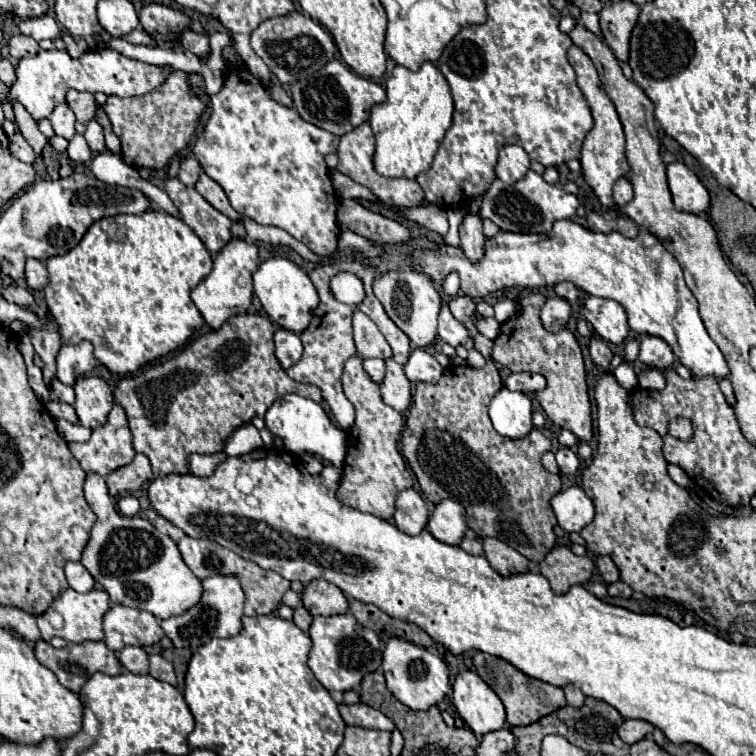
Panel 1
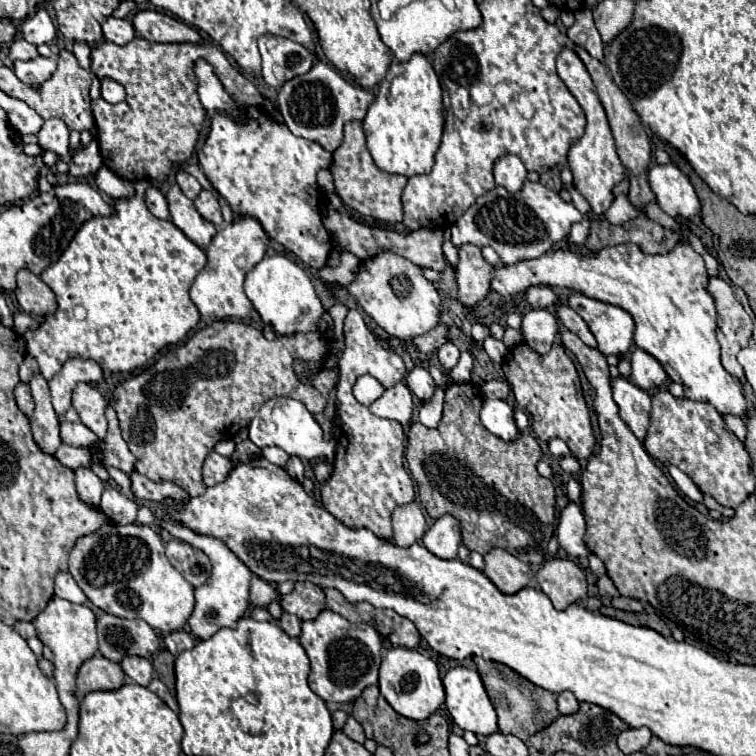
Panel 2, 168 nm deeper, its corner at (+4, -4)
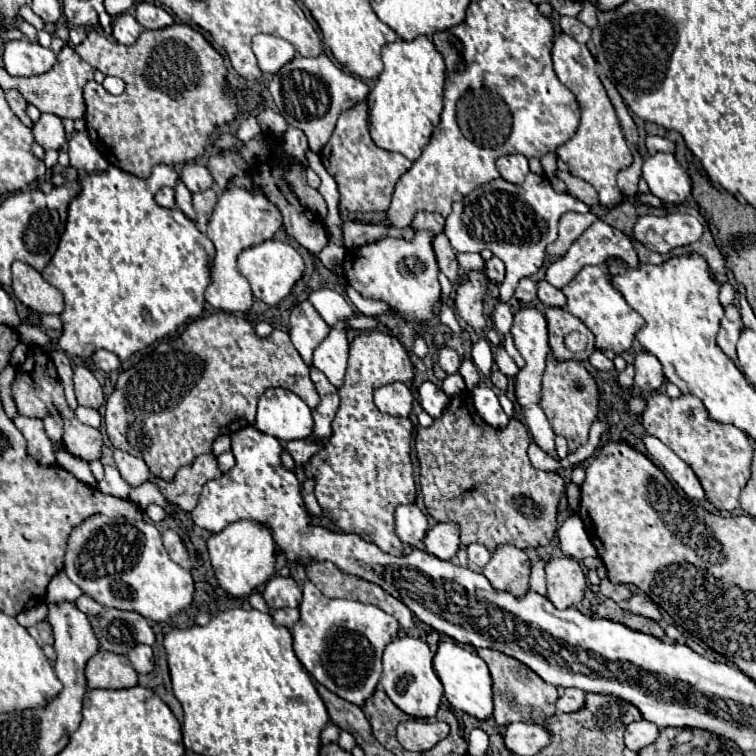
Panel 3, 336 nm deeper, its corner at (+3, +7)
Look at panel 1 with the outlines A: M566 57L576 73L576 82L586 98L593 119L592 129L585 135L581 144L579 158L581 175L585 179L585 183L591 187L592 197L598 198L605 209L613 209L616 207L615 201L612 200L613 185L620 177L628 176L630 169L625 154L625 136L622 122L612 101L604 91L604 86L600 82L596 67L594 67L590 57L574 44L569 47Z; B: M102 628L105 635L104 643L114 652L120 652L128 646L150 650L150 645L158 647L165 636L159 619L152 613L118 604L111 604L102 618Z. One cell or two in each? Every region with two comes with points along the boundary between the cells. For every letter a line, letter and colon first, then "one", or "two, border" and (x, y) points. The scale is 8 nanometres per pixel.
A: one
B: one

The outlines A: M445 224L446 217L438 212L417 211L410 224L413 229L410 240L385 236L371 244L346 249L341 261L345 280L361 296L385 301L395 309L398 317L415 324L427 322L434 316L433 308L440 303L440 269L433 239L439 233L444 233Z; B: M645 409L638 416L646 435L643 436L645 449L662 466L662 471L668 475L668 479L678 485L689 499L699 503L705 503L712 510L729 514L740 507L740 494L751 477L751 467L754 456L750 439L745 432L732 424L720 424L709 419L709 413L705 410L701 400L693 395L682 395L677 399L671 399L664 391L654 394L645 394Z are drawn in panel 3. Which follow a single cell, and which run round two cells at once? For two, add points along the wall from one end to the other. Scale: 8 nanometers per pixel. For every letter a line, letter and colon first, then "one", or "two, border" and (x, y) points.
A: one
B: two, border (646, 435), (653, 435), (667, 445), (692, 469), (704, 492), (705, 502)

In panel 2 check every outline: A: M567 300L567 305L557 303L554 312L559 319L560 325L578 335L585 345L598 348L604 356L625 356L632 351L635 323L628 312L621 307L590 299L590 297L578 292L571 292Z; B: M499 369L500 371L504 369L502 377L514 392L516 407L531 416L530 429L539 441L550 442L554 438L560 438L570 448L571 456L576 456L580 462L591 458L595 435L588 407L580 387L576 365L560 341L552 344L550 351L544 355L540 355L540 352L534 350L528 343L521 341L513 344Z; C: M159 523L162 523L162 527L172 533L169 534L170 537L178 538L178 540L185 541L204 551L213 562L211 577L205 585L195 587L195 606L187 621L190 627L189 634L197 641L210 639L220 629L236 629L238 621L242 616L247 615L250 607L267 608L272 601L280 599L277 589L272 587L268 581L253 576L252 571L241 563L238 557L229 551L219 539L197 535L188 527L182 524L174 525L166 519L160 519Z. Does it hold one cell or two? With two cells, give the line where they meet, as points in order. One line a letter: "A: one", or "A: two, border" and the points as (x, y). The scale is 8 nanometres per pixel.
A: two, border (566, 305), (584, 321), (595, 338), (597, 347)
B: one
C: two, border (253, 576), (249, 580), (248, 587), (248, 603), (250, 606)

